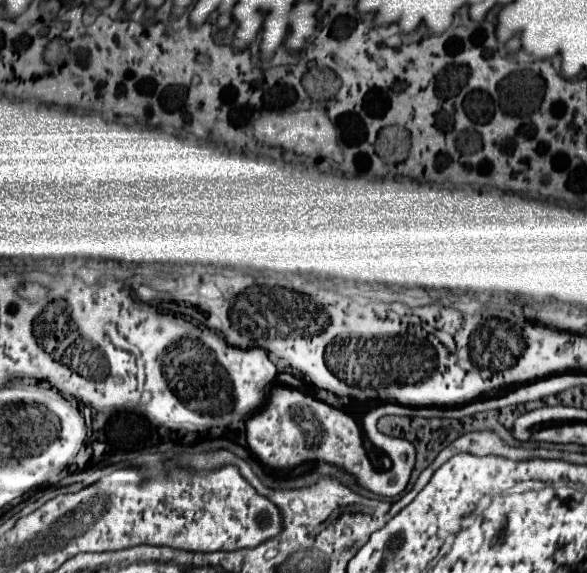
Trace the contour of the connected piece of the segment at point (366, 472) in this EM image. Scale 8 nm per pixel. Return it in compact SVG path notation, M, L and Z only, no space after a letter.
M276 387L270 393L270 399L266 407L248 419L246 423L246 441L252 453L268 467L276 471L294 469L302 463L332 463L346 473L356 477L356 483L370 493L382 495L382 489L378 489L378 473L362 445L362 433L356 425L356 421L346 415L344 411L338 411L334 407L328 407L322 401L316 401L308 395L302 395L298 391Z

